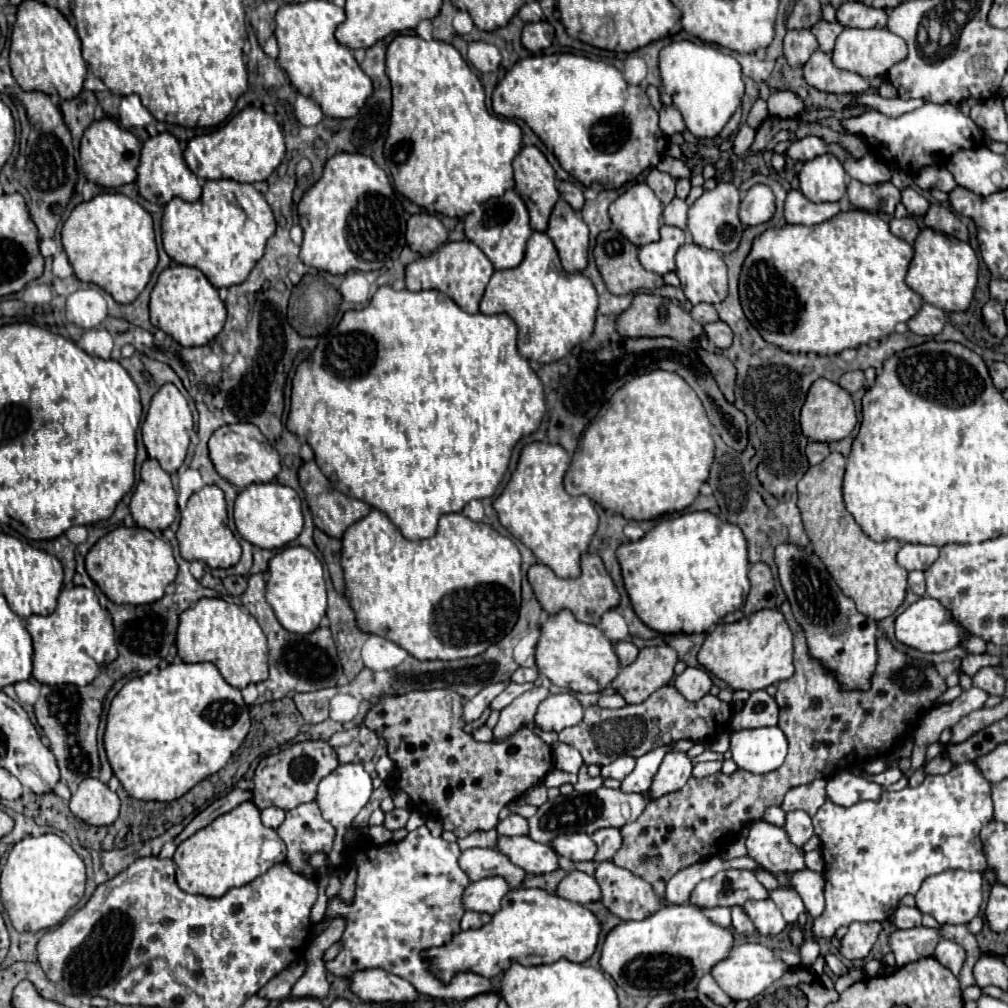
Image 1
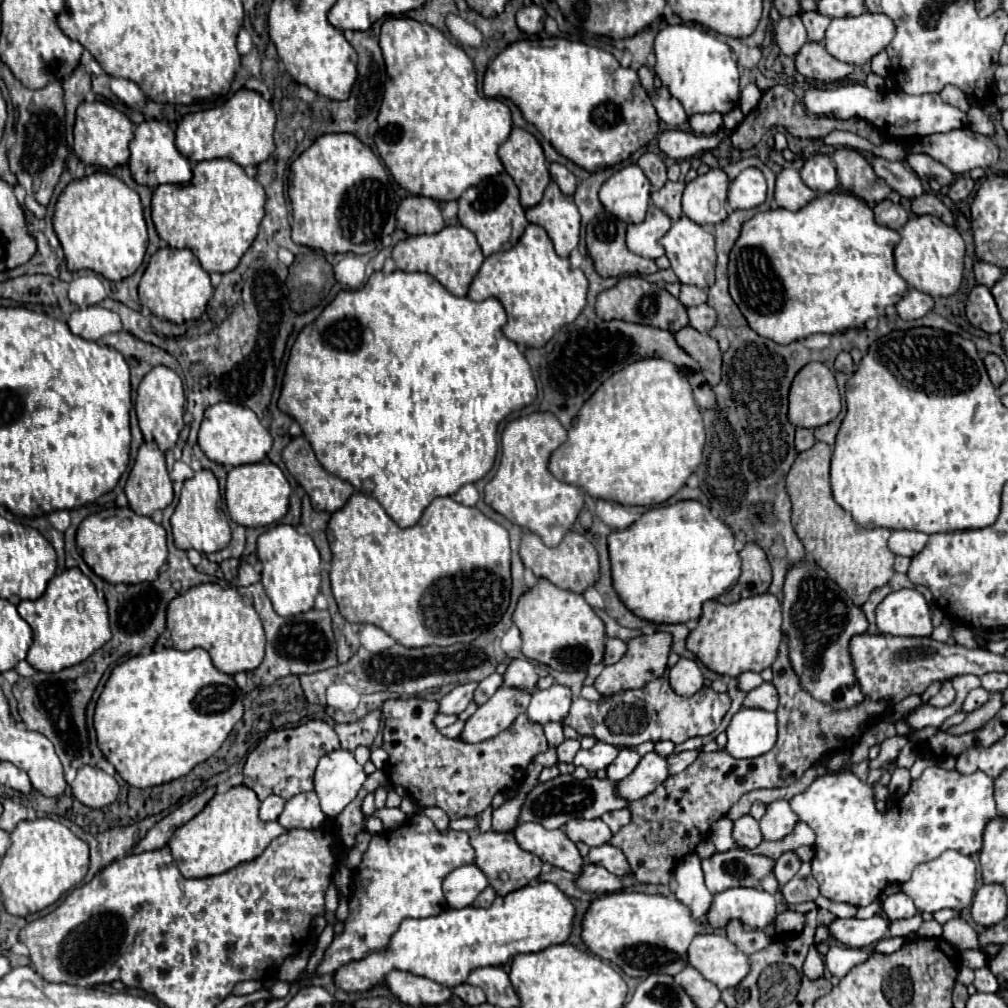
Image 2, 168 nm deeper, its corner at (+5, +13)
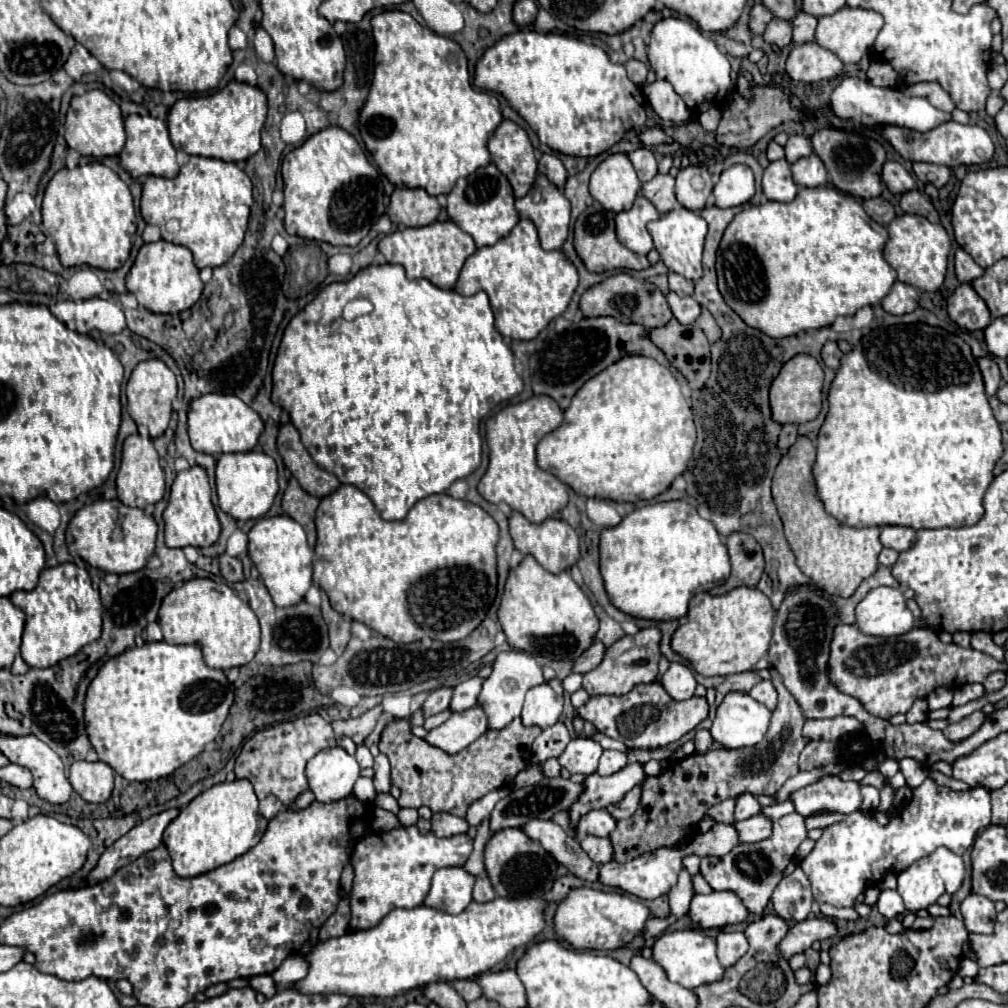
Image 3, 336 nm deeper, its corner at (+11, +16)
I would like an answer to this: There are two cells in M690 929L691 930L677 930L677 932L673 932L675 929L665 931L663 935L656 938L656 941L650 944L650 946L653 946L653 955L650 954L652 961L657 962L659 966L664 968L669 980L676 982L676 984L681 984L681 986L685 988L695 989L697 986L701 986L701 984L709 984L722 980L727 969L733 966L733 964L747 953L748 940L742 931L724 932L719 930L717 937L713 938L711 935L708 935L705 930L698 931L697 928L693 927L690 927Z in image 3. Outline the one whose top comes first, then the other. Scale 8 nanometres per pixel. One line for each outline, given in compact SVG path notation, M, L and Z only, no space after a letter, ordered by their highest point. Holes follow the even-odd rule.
M690 927L691 930L671 929L665 931L663 935L651 942L653 946L653 955L650 954L652 961L657 962L659 966L667 972L669 980L681 984L681 986L689 989L695 989L701 984L709 984L722 980L727 969L721 965L719 955L717 955L716 938L697 928Z
M719 930L716 942L719 961L726 969L739 961L748 950L748 940L742 931L724 932Z

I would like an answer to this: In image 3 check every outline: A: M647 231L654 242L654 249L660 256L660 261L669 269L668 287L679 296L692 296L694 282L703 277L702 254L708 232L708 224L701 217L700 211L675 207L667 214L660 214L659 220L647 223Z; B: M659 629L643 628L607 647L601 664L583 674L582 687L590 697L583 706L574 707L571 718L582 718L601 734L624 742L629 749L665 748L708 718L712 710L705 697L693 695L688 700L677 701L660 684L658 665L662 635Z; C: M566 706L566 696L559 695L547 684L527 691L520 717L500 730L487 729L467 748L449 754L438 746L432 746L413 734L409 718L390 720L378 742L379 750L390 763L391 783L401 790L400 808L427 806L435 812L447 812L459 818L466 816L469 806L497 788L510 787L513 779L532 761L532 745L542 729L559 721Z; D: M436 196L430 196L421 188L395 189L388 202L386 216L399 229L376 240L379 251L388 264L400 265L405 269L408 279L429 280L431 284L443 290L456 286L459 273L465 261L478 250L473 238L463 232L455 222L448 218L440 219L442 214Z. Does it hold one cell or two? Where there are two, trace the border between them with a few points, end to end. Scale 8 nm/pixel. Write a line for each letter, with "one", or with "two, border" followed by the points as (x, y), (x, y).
A: two, border (669, 271), (683, 275), (693, 282)
B: two, border (658, 680), (638, 683), (622, 695), (590, 695)
C: two, border (520, 717), (525, 725), (536, 725), (541, 729)
D: two, border (439, 219), (427, 225), (399, 228)

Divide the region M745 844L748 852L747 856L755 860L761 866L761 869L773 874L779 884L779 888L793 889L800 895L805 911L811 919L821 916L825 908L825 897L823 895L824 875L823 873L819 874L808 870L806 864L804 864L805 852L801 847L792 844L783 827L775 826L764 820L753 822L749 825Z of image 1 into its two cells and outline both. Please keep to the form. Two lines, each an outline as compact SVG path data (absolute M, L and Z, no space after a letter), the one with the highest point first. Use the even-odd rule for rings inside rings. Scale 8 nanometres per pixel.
M758 820L749 825L746 849L752 860L776 878L779 888L793 889L792 875L805 870L805 852L790 841L783 827Z
M806 868L803 871L796 872L790 879L793 890L803 900L807 915L811 919L820 917L825 908L825 897L823 895L825 880L823 873L819 874Z

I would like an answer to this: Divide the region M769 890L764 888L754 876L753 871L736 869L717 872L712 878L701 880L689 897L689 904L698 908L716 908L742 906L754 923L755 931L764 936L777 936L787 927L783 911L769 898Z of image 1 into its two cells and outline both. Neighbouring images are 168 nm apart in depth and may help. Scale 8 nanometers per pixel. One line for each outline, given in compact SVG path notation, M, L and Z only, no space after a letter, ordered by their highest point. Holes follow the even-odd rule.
M736 869L717 872L712 878L701 880L689 897L689 904L693 904L698 908L716 908L727 907L729 909L734 906L742 906L749 900L763 900L769 897L769 890L764 888L754 876L753 871Z
M769 897L758 901L749 900L742 908L751 917L755 931L760 935L777 936L787 927L783 911Z

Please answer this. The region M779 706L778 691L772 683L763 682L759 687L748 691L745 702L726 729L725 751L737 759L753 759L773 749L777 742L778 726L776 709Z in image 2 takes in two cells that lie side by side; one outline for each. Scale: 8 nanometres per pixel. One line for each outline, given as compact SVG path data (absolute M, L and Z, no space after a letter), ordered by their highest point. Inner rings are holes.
M763 682L759 687L748 691L742 707L764 709L765 711L776 712L779 706L778 691L772 683Z
M742 707L726 729L725 751L737 759L753 759L773 749L777 742L776 712Z

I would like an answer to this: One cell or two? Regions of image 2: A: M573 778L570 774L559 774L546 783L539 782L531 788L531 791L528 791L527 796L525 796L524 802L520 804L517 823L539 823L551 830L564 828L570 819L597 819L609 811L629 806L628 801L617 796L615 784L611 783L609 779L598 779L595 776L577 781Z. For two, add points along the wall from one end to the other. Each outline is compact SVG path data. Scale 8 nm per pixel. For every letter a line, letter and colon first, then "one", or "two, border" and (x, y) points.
A: one

